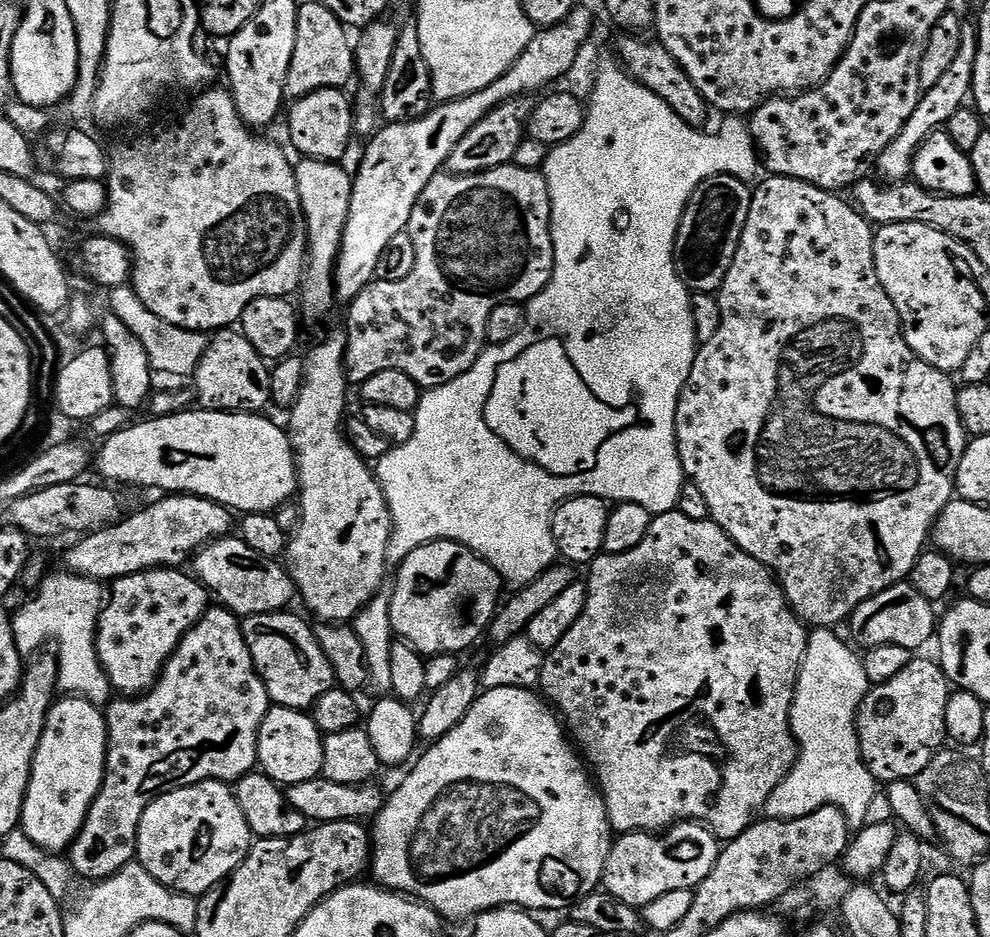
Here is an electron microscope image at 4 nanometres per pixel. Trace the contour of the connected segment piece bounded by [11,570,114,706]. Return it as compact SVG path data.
M67 570L56 572L53 576L45 575L38 585L40 593L11 619L14 642L22 657L39 653L47 640L53 640L56 643L54 655L58 665L59 691L104 706L109 703L114 689L96 657L96 624L106 603L105 589L100 588L103 588L101 581L76 576Z

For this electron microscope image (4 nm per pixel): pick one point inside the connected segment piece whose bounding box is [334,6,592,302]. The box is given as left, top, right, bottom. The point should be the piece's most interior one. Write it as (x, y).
(400, 160)

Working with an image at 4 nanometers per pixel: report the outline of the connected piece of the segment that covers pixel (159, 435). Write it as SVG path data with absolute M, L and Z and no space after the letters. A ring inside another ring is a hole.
M185 410L175 412L173 416L157 416L153 415L152 420L144 420L141 424L136 422L129 423L127 428L123 428L120 432L115 432L113 436L107 437L103 441L104 444L100 448L100 456L95 457L95 467L100 467L100 472L113 485L116 484L141 484L144 488L157 488L160 494L183 494L185 496L201 496L207 500L218 502L222 507L231 510L236 514L247 514L249 512L266 512L275 513L277 510L285 507L289 503L288 500L297 495L298 481L296 479L296 456L292 453L292 444L288 441L287 431L283 427L280 428L272 420L267 420L264 414L253 414L247 410L225 410L223 412L214 412L211 410Z

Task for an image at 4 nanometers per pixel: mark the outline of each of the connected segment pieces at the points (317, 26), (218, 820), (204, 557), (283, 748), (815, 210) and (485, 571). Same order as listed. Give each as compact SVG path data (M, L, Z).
M322 2L301 3L296 9L298 14L298 38L294 42L294 58L284 87L289 101L318 90L319 88L347 89L354 80L354 44L348 40L349 29L343 20L335 16Z
M203 780L185 788L175 788L157 796L142 814L142 822L136 839L136 860L158 882L174 892L197 898L236 871L236 867L248 856L254 837L246 818L242 818L242 806L238 806L235 791L225 781Z
M221 538L205 544L195 553L190 568L209 593L220 599L217 601L223 607L241 618L285 611L292 596L294 600L294 585L287 567L279 559L250 550L250 546L239 538Z
M269 707L266 718L260 727L260 733L256 739L256 758L263 775L269 776L272 783L277 786L287 786L298 782L310 782L317 779L323 773L322 750L324 749L324 736L313 722L307 711L299 708Z
M769 175L760 185L755 185L750 202L750 214L746 218L746 226L742 230L742 238L738 242L738 250L734 254L734 262L730 262L730 270L722 282L718 293L720 301L720 325L718 334L710 338L710 342L700 344L694 366L690 370L690 378L680 395L678 410L676 411L676 445L680 461L684 467L684 475L694 486L702 492L708 507L708 515L712 521L728 535L746 554L750 554L758 562L762 562L767 568L772 569L772 575L780 581L780 588L784 592L788 604L795 612L798 619L803 620L805 625L812 628L832 628L849 619L852 612L862 602L866 602L874 594L886 590L890 586L907 581L914 570L914 562L918 562L920 553L925 551L932 535L932 525L935 524L942 510L952 501L956 492L956 471L960 465L960 459L964 456L964 450L970 440L966 435L962 422L958 418L958 406L956 405L957 385L952 385L953 377L947 372L930 366L904 341L904 329L900 327L900 315L894 310L894 302L886 294L882 282L878 282L878 270L874 266L874 250L872 238L874 235L873 225L869 224L859 211L847 199L839 200L836 192L828 192L825 188L819 188L813 184L807 184L801 180L795 180L789 176Z
M432 540L429 544L415 548L395 572L396 585L392 588L392 600L387 601L392 631L399 639L414 646L428 658L460 654L463 648L470 647L479 636L483 637L502 600L499 574L465 544L456 544L453 540Z

